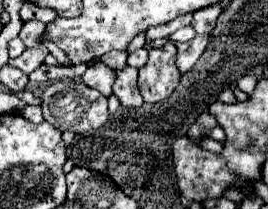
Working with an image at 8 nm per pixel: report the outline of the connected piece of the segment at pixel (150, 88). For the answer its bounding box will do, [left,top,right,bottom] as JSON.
[139,42,181,102]

